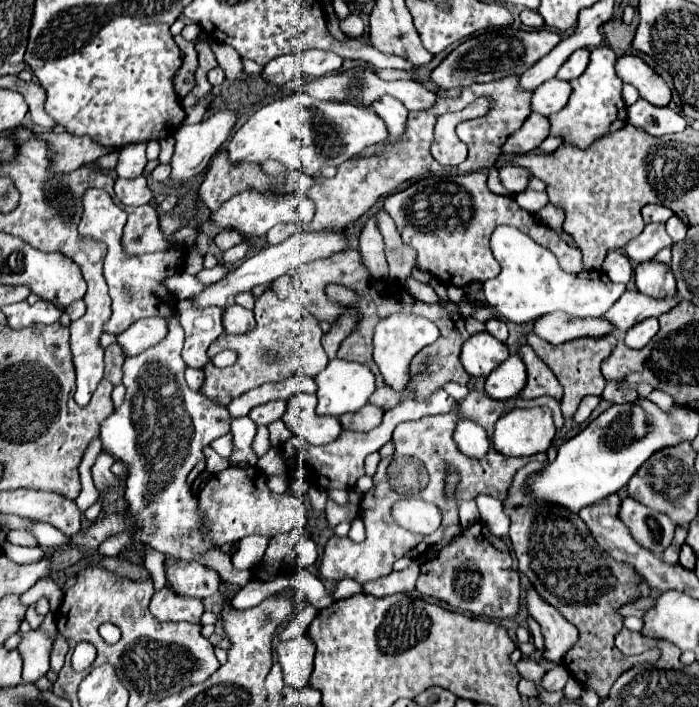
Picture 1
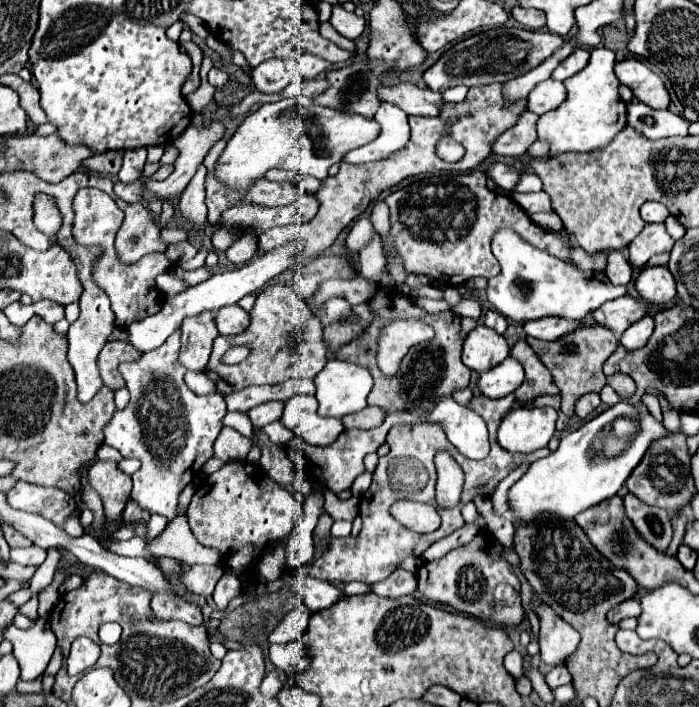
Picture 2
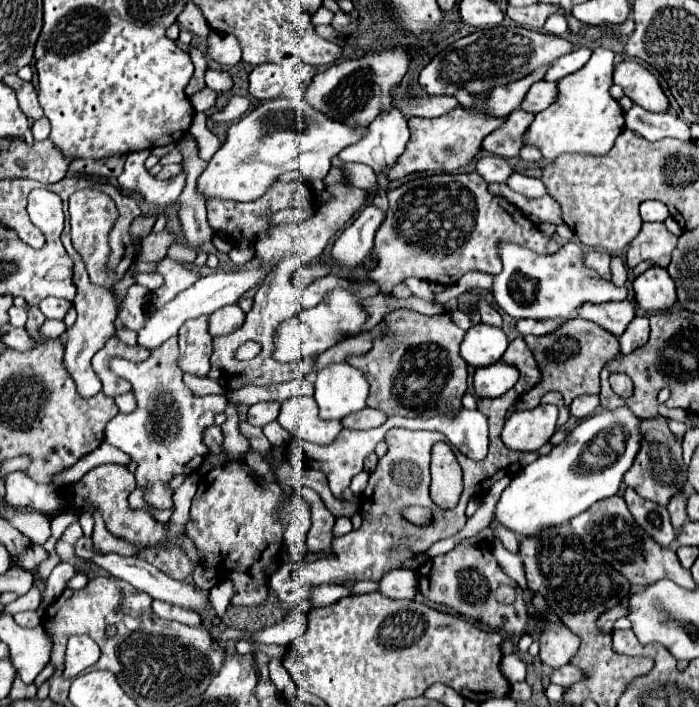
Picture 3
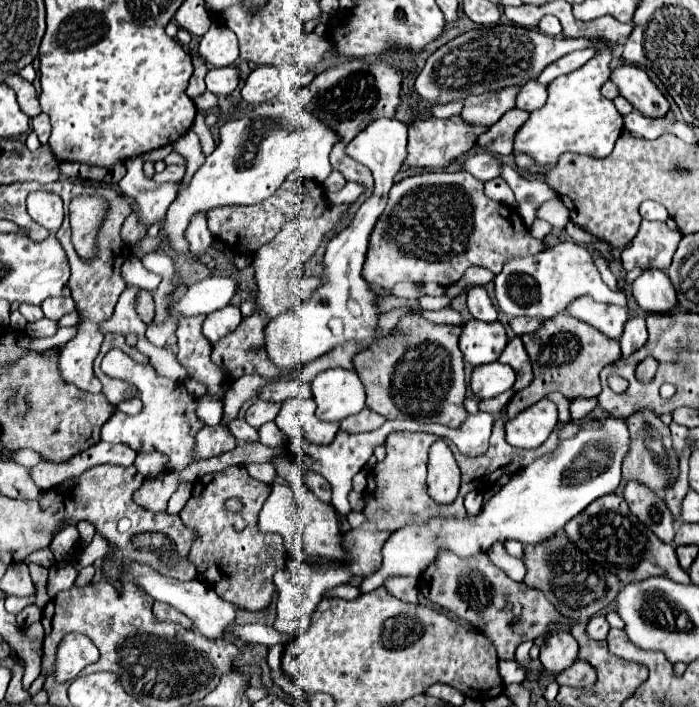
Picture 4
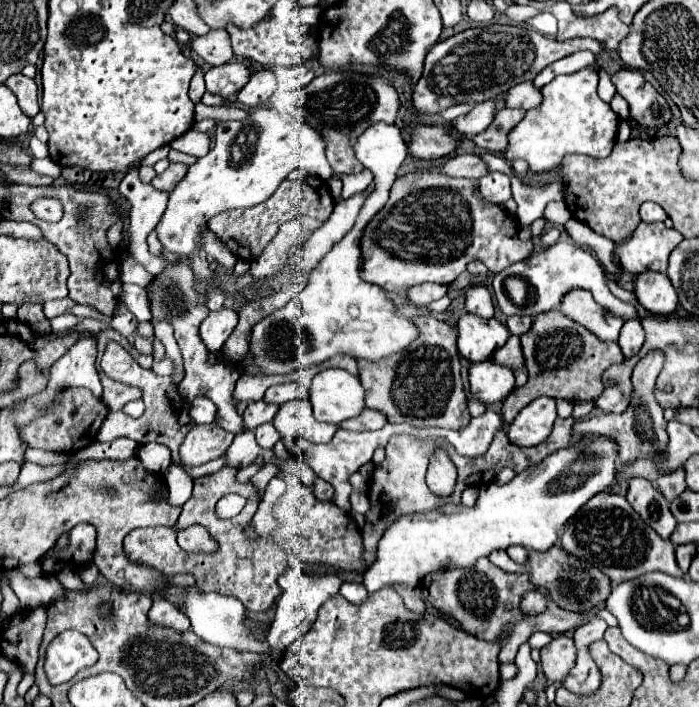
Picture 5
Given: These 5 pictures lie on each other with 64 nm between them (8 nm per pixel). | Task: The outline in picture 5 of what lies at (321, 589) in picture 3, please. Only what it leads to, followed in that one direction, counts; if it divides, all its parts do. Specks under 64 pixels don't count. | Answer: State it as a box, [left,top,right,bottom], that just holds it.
[340,582,368,604]

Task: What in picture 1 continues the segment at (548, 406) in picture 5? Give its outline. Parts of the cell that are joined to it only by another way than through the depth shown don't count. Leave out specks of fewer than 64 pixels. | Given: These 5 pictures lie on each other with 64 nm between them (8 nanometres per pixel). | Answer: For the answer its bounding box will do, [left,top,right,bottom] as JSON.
[492,406,556,456]

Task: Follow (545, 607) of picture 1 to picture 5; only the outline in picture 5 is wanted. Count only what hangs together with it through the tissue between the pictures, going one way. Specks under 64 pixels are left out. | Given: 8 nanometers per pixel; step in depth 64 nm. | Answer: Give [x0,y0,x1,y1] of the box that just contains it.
[542,638,576,684]

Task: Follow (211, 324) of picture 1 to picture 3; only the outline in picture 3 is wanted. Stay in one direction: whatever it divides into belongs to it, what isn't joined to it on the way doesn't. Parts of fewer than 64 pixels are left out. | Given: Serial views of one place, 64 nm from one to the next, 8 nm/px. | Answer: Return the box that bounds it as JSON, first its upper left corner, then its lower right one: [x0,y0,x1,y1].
[178,316,212,378]

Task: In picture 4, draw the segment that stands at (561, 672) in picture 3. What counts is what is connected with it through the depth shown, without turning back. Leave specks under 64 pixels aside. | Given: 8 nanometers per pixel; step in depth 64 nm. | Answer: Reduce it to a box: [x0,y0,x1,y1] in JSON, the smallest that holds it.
[556,660,596,688]

